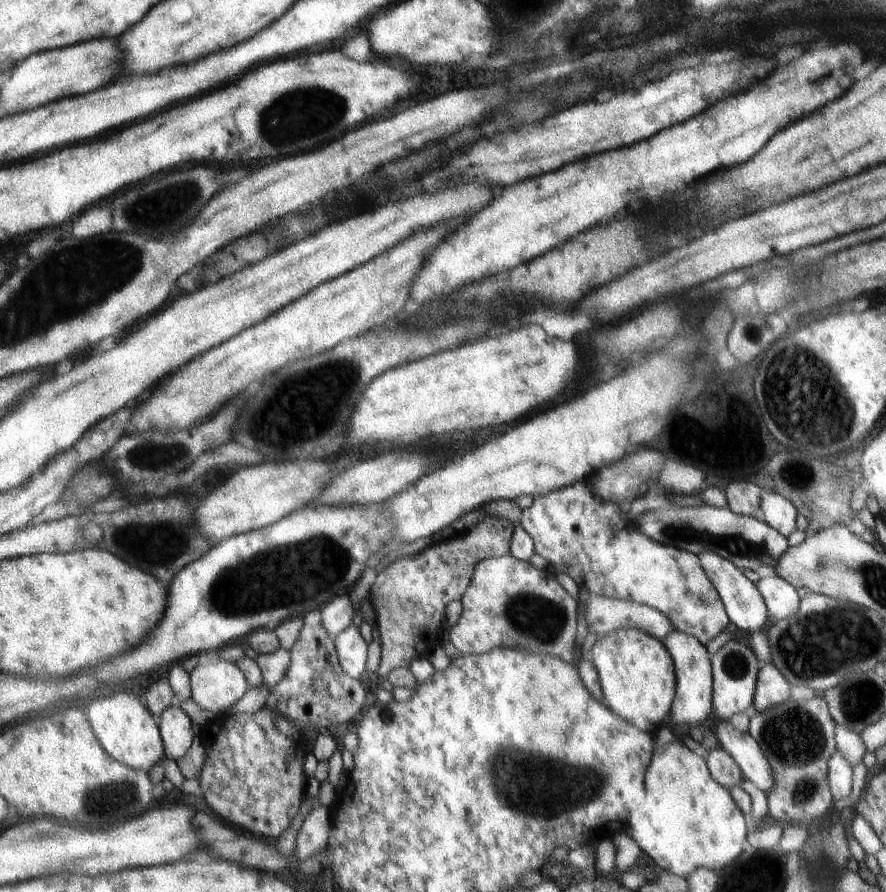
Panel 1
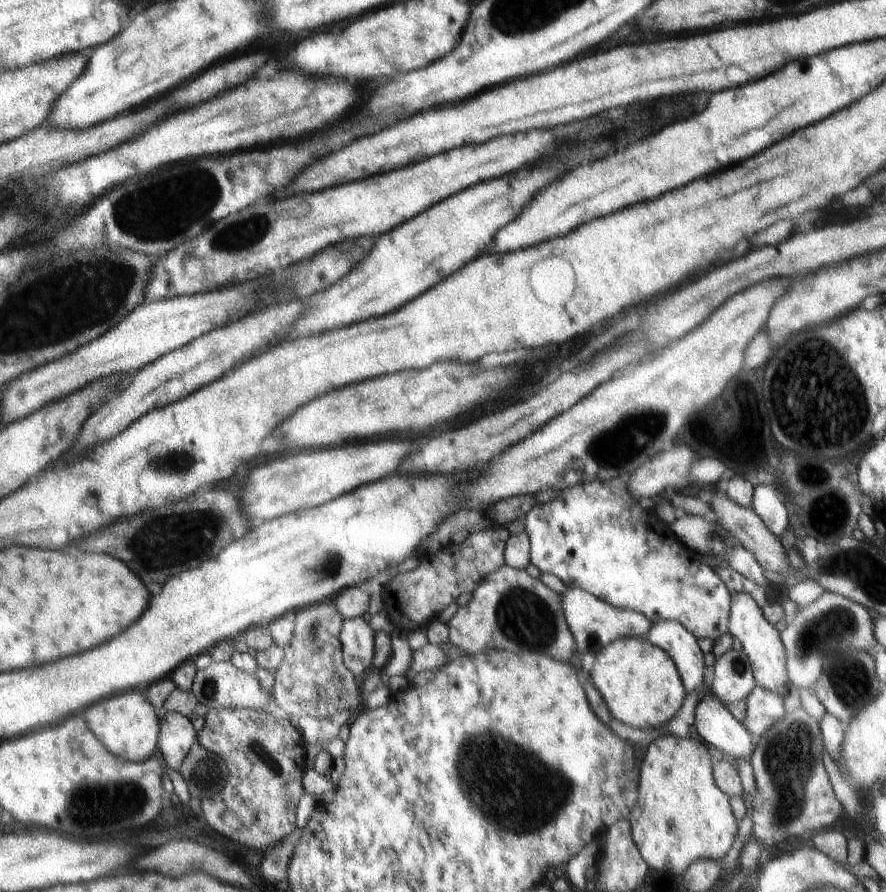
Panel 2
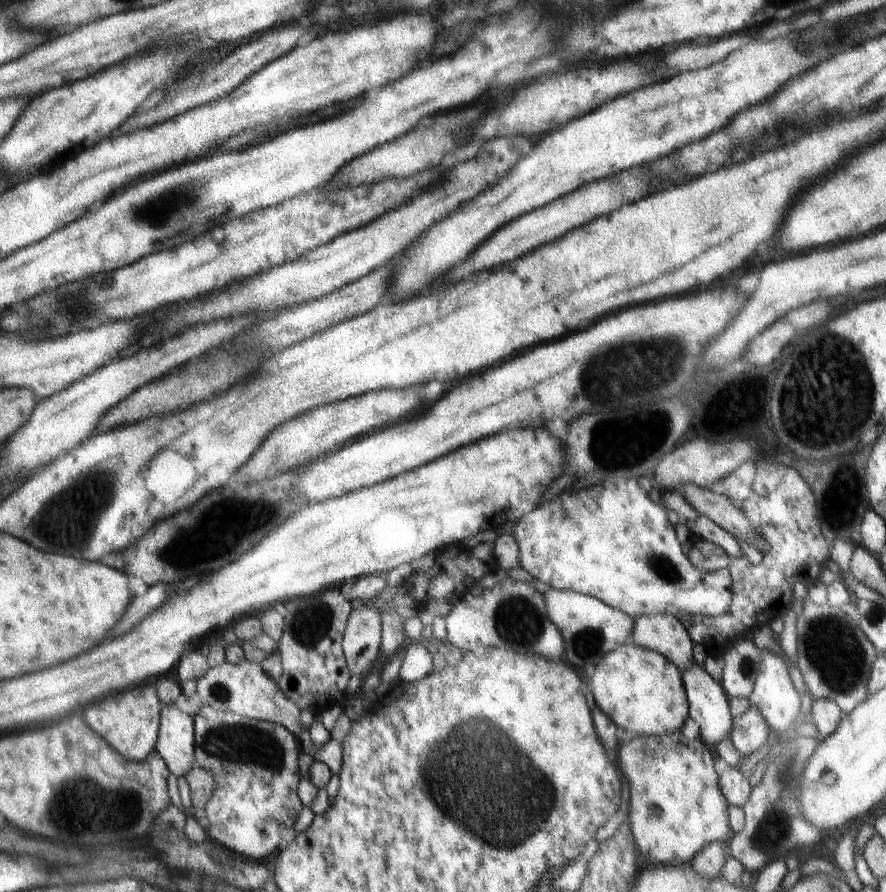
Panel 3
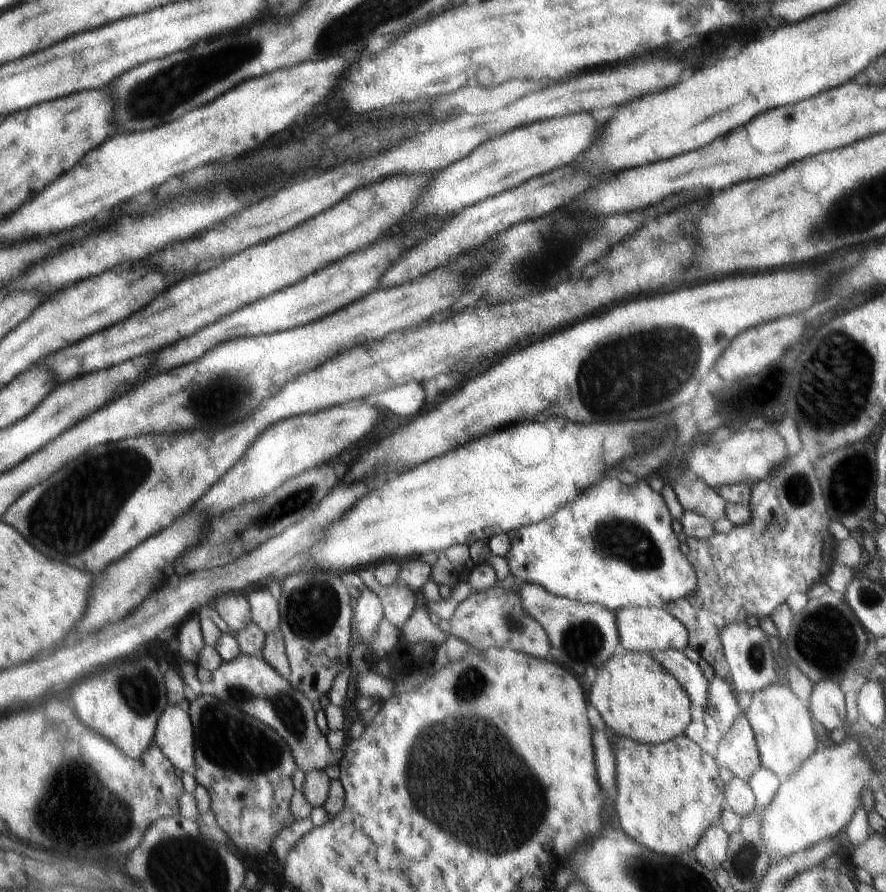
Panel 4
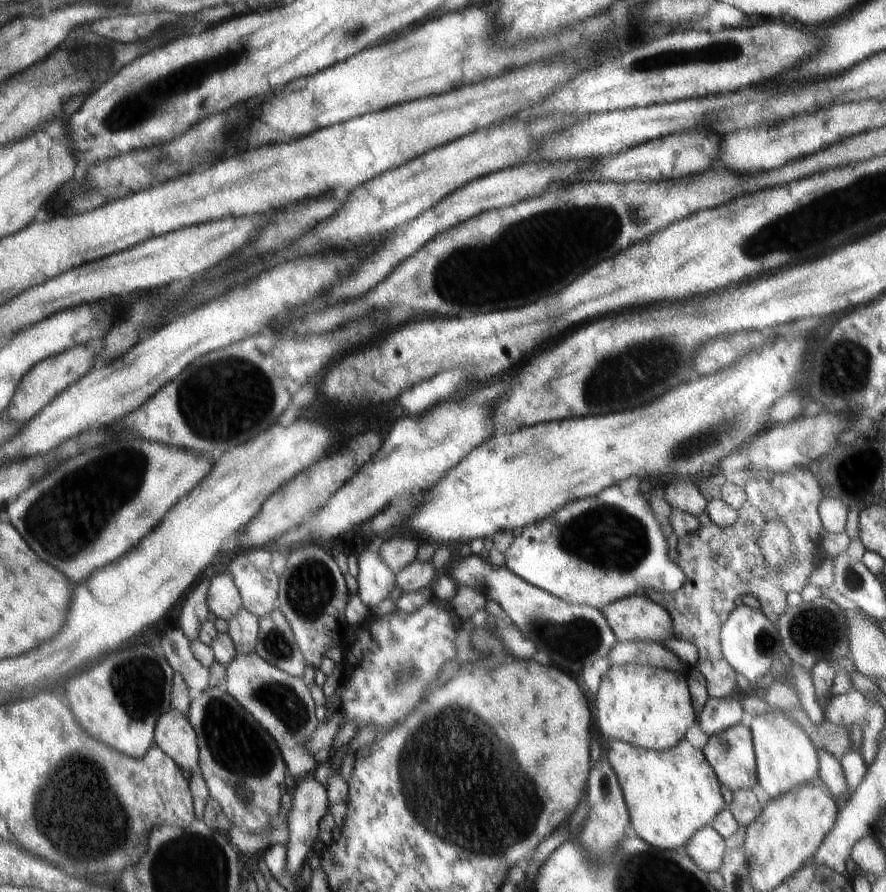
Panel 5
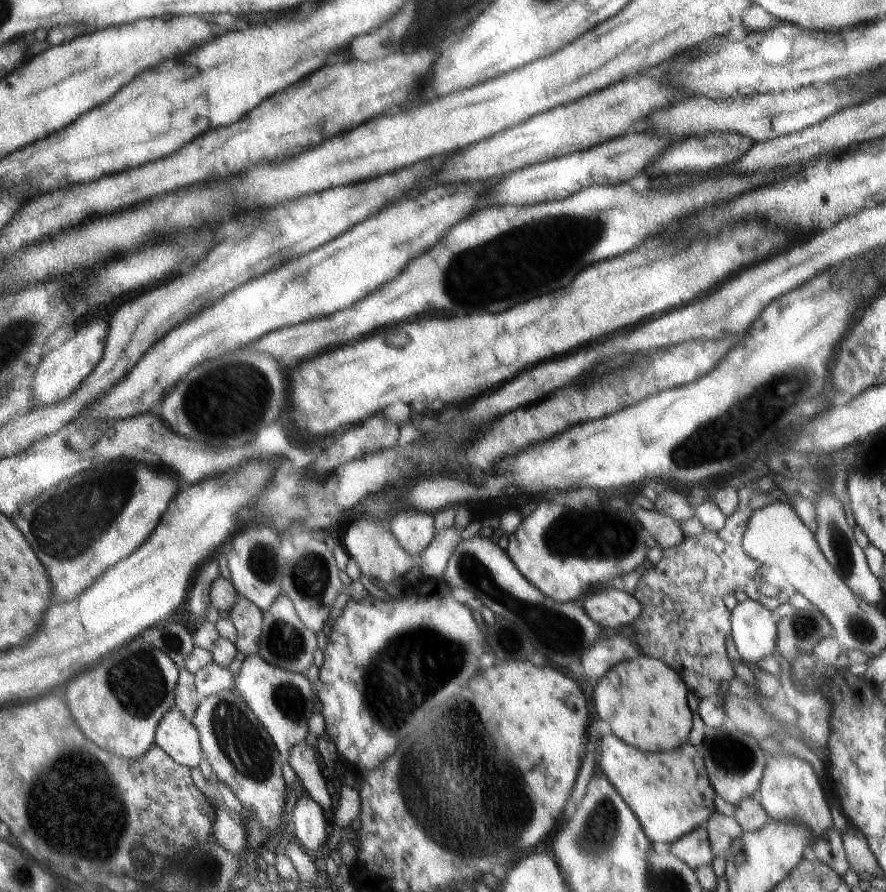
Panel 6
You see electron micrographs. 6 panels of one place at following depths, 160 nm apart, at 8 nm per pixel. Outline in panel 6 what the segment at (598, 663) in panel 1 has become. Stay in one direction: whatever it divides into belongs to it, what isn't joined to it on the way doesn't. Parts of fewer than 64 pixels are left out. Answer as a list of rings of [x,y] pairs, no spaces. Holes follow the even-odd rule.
[[[640,655],[610,668],[600,678],[594,698],[598,716],[610,724],[612,732],[628,746],[644,752],[674,750],[688,740],[692,730],[693,713],[686,702],[688,688],[682,678],[658,658]]]

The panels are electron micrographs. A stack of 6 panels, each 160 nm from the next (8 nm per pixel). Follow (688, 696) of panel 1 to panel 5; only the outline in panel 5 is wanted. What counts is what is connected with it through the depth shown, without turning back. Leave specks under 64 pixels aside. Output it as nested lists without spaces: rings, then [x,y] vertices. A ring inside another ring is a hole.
[[[645,595],[626,596],[622,600],[612,602],[601,610],[608,622],[608,626],[616,636],[617,642],[644,641],[664,642],[674,638],[672,634],[672,618],[658,601],[652,601]]]

